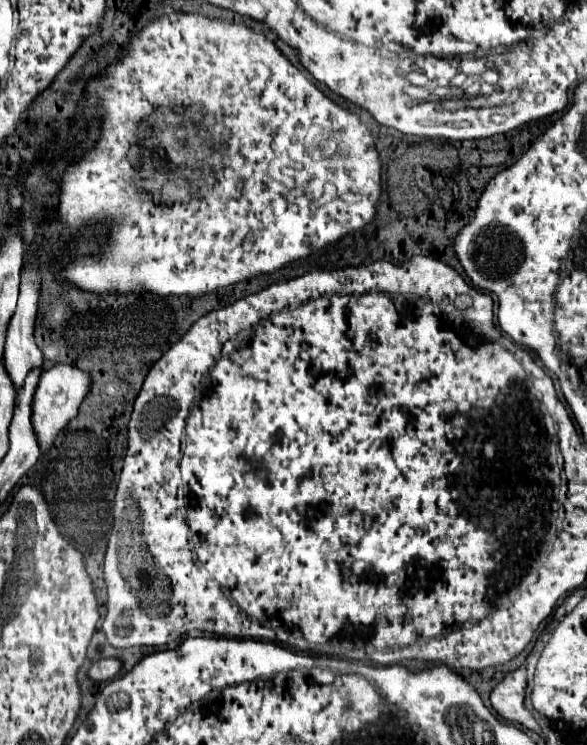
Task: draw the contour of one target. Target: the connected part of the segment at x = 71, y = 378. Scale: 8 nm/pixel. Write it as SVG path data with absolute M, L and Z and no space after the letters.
M57 364L49 370L43 370L43 378L39 380L39 386L35 392L35 408L33 408L33 416L31 416L35 432L39 434L41 452L45 452L53 444L55 436L61 430L65 430L69 420L77 416L77 408L83 402L89 386L91 386L91 378L87 374L83 374L83 370L79 370L79 368Z

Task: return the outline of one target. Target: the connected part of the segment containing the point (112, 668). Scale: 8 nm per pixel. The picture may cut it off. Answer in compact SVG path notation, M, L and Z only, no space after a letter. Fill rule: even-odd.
M103 658L99 662L93 662L91 668L89 668L89 676L97 682L105 682L105 680L111 680L119 674L121 670L121 660L117 658Z

